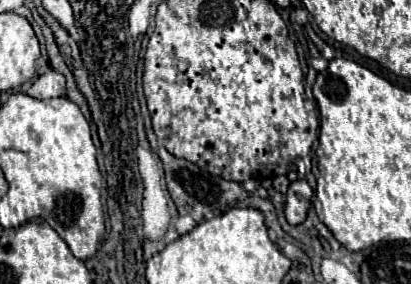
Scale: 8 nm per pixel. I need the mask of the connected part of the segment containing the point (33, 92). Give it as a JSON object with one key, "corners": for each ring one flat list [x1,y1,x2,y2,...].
{"corners":[[49,70,45,74,41,74,33,86,27,90,29,96,33,98,57,98,57,96,63,96,65,94,65,76,55,72,55,70]]}

